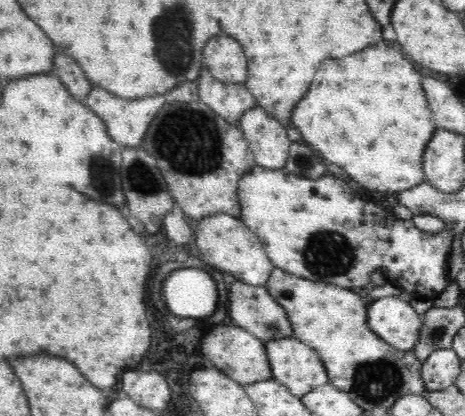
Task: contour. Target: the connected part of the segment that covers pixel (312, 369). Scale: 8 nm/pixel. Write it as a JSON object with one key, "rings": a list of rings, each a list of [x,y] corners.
{"rings":[[[295,336],[276,338],[264,342],[272,378],[284,385],[291,395],[301,398],[304,393],[328,383],[325,366],[314,349],[299,341]]]}

